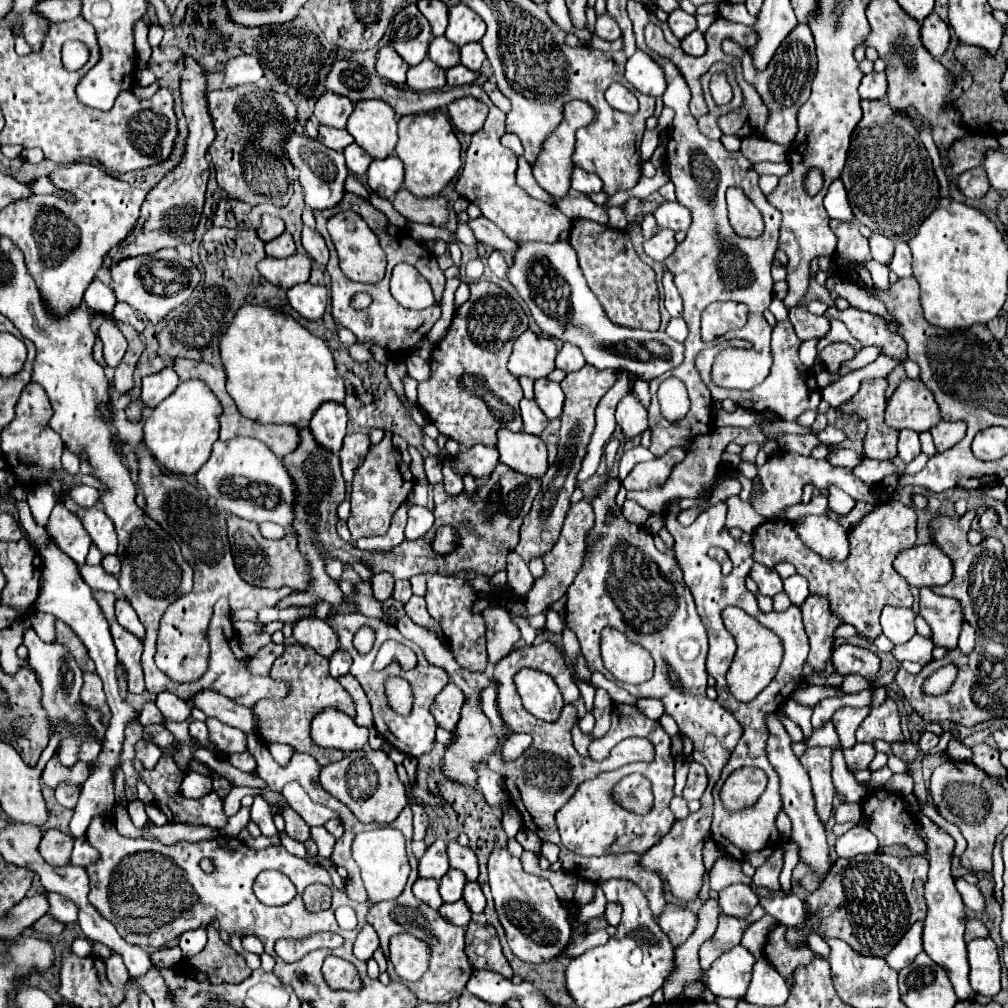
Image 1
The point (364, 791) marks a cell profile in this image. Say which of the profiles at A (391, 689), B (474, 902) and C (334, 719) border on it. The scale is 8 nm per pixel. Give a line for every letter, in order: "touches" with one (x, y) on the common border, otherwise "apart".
A: apart
B: apart
C: touches (354, 750)

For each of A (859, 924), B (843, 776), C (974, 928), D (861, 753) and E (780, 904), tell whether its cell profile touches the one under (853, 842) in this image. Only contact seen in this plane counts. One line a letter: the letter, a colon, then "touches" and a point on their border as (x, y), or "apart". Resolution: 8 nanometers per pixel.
A: touches (858, 855)
B: apart
C: apart
D: apart
E: apart

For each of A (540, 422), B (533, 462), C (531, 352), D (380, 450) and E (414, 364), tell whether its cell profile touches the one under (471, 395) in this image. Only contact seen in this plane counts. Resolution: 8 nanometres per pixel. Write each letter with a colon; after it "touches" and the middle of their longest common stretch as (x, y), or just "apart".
A: touches (520, 412)
B: touches (507, 429)
C: touches (510, 355)
D: apart
E: touches (430, 372)

